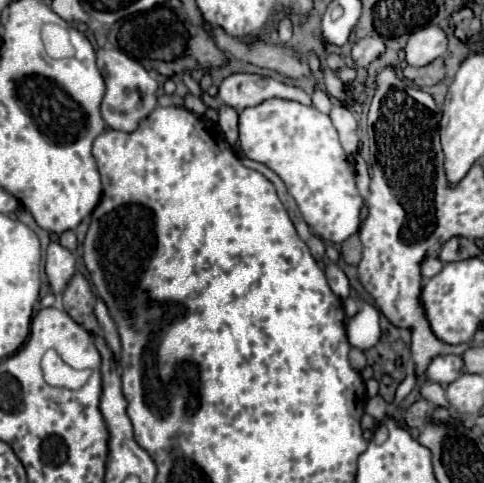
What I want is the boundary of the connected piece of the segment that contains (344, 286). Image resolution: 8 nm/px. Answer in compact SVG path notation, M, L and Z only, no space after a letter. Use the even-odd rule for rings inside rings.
M330 264L330 266L326 268L326 278L328 278L330 290L332 290L340 300L346 300L346 298L348 298L348 292L350 292L346 274L344 274L336 264Z

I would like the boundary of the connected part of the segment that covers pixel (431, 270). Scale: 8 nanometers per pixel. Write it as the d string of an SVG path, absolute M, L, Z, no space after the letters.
M426 258L424 264L422 264L422 278L428 280L428 278L436 276L436 274L442 270L442 266L444 266L444 264L442 264L438 258Z

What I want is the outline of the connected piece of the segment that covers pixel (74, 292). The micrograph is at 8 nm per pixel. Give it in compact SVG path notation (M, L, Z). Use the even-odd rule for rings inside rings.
M76 272L74 278L68 282L66 290L62 292L62 304L64 310L82 326L86 328L90 334L100 334L96 316L94 316L94 294L90 290L88 280Z

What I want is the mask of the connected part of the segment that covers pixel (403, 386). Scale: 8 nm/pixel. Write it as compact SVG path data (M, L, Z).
M412 374L407 376L396 390L394 404L400 404L406 398L406 396L413 390L415 386L416 375Z

